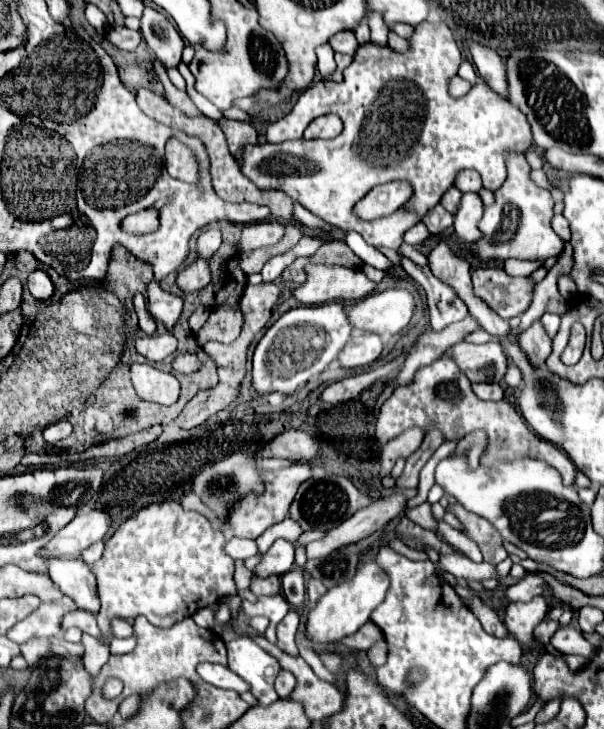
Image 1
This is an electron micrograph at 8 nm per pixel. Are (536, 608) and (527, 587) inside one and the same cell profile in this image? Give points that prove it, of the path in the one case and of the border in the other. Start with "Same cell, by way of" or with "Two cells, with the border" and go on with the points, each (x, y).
Two cells, with the border (508, 603), (525, 601), (529, 602), (530, 600), (532, 600), (532, 598), (535, 598), (536, 596), (544, 595)

